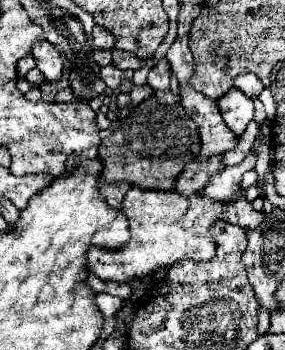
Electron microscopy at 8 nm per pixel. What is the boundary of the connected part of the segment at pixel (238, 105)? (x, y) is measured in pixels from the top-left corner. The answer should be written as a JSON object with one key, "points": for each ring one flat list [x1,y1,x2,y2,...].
{"points":[[232,87,232,91,228,91,226,95,222,95,216,105,220,107,220,115,224,119,224,123,230,127,230,131,234,131,236,135,242,135,246,125,252,121,254,117,254,105,250,101,248,95,244,95,240,89]]}

